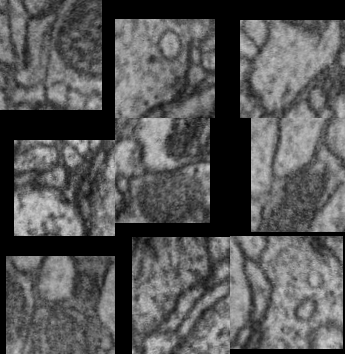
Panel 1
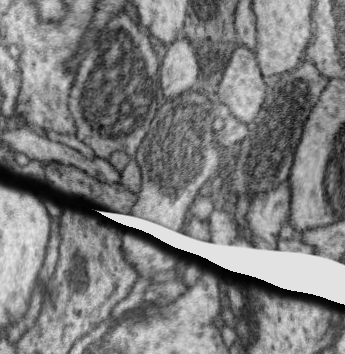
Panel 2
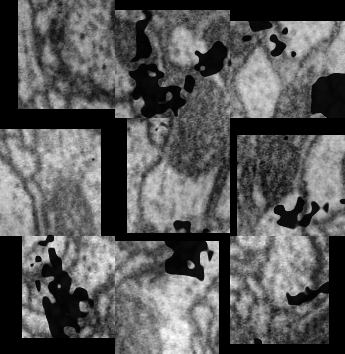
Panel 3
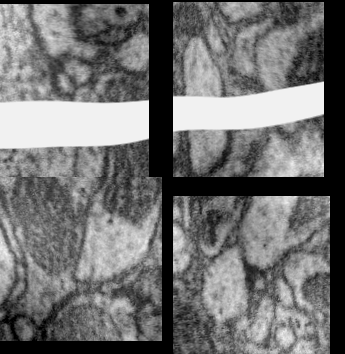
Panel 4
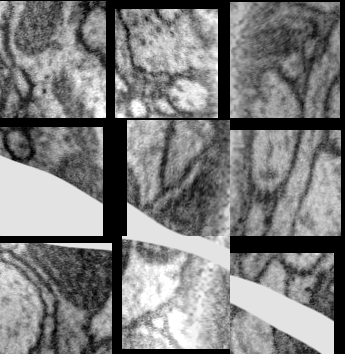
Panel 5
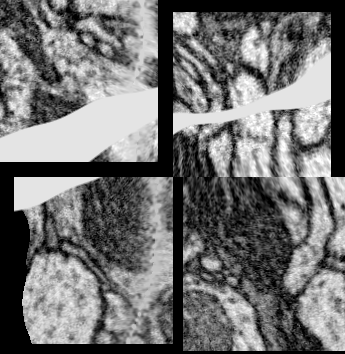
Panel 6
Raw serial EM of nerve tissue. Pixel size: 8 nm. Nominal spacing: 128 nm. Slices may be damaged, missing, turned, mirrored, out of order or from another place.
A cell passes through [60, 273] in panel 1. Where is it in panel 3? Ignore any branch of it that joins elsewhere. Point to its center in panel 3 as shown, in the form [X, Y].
[186, 49]

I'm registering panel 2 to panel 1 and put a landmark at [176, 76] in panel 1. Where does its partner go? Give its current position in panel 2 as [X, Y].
[331, 326]

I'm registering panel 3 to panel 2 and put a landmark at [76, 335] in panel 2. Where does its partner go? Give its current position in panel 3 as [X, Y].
[112, 270]

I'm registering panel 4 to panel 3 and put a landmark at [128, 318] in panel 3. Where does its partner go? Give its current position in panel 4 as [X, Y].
[93, 334]

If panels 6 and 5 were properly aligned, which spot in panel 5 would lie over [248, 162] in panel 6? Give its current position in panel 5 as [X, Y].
[260, 190]

